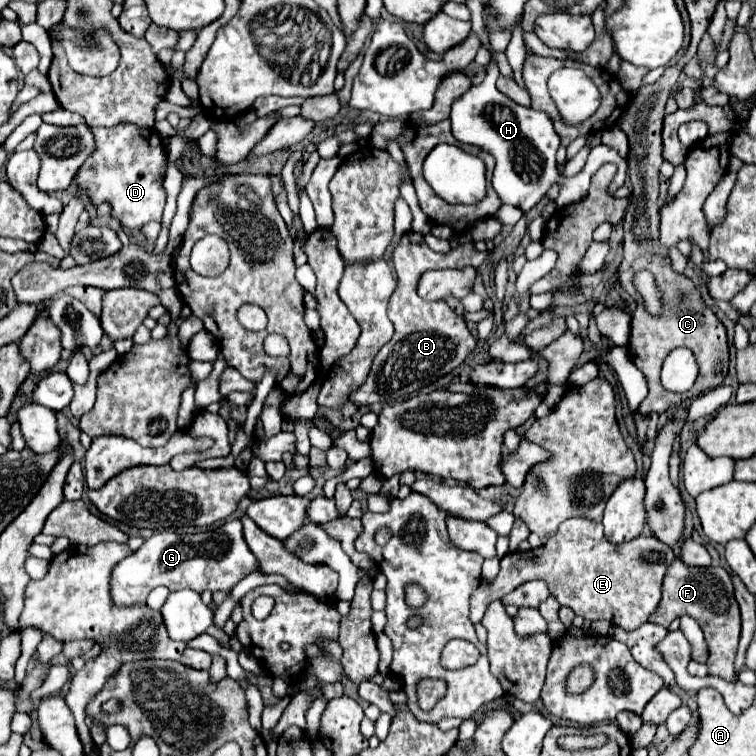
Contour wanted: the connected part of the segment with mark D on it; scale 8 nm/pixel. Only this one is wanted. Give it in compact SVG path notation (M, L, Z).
M126 123L112 129L96 127L92 131L96 151L80 167L76 183L94 201L94 205L108 201L112 205L112 215L128 229L140 229L148 221L160 221L166 203L166 191L160 180L167 171L169 160L164 155L164 145L158 131Z

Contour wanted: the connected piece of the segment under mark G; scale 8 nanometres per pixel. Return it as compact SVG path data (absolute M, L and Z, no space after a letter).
M232 519L214 531L202 531L196 535L156 533L130 557L122 559L112 573L112 599L116 605L146 603L148 593L154 587L194 589L202 591L232 591L232 587L246 575L258 571L258 561L250 553L244 535L242 521Z

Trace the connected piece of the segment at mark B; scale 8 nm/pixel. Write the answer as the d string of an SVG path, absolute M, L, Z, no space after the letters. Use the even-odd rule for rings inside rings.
M406 233L394 249L394 267L398 273L398 287L388 303L388 317L394 323L394 337L380 349L374 359L372 371L366 383L350 395L350 401L358 407L374 405L374 403L392 403L402 401L418 393L422 387L434 383L436 379L454 371L476 347L476 339L466 327L464 317L456 315L448 305L440 305L438 301L424 301L418 297L416 287L418 279L424 271L442 269L462 269L462 267L480 267L488 253L480 253L468 245L460 245L448 253L432 251L420 233ZM380 365L380 367L378 367Z

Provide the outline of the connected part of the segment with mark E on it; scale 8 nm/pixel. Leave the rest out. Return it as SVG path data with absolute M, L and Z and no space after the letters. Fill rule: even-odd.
M572 517L568 521L564 521L558 529L558 533L554 537L548 539L546 545L538 547L538 549L530 549L530 551L518 551L518 553L508 553L502 561L500 561L500 573L498 577L488 583L482 581L482 585L472 593L472 601L470 601L470 621L476 625L482 621L484 611L488 607L490 601L504 597L506 593L514 591L518 585L532 581L532 579L540 579L548 583L548 589L552 593L552 597L560 603L570 607L576 615L582 615L588 621L596 621L596 619L606 619L626 631L632 631L636 627L640 627L642 623L648 621L648 615L654 613L656 605L660 603L660 587L662 587L662 577L666 573L666 569L670 567L670 563L676 559L676 555L672 557L672 547L662 543L660 539L654 539L654 535L640 535L630 543L622 543L622 545L614 545L610 541L604 539L604 529L602 523L590 521L586 517Z

